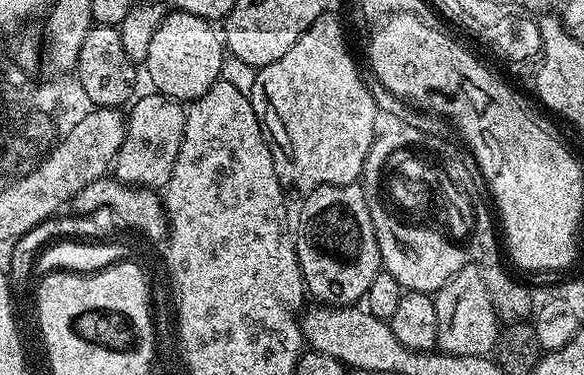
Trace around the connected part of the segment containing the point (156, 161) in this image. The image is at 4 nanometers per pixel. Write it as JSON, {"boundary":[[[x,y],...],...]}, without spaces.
{"boundary":[[[138,95],[132,101],[125,121],[123,144],[113,160],[111,172],[116,179],[123,180],[127,184],[161,190],[171,178],[171,170],[175,170],[175,158],[179,158],[186,109],[178,101],[171,100],[167,96],[152,95]]]}

